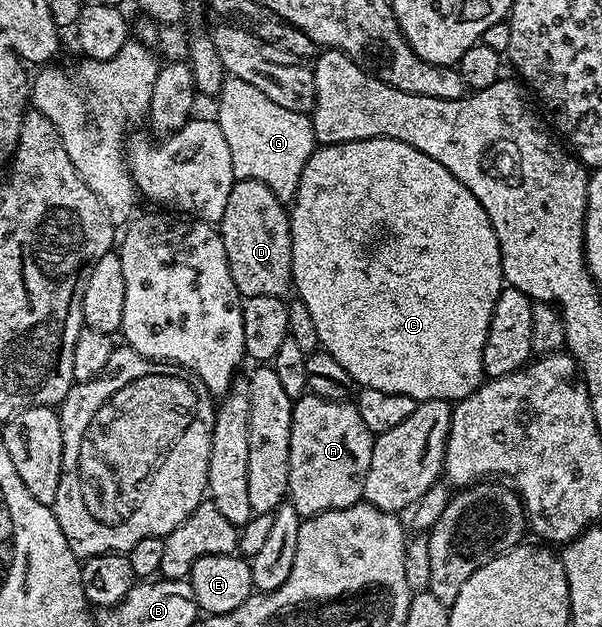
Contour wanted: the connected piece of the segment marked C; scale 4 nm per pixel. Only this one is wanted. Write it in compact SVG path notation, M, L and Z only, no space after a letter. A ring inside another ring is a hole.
M368 138L354 142L340 142L330 146L318 145L307 159L299 176L295 201L289 210L291 228L292 289L297 298L307 304L311 320L315 320L315 332L320 349L326 350L353 377L361 388L379 388L379 392L399 392L411 396L417 402L443 400L456 404L471 396L483 381L483 348L491 324L491 312L495 300L503 289L501 276L501 249L495 236L495 228L483 212L483 204L439 160L431 160L411 144L394 138Z

